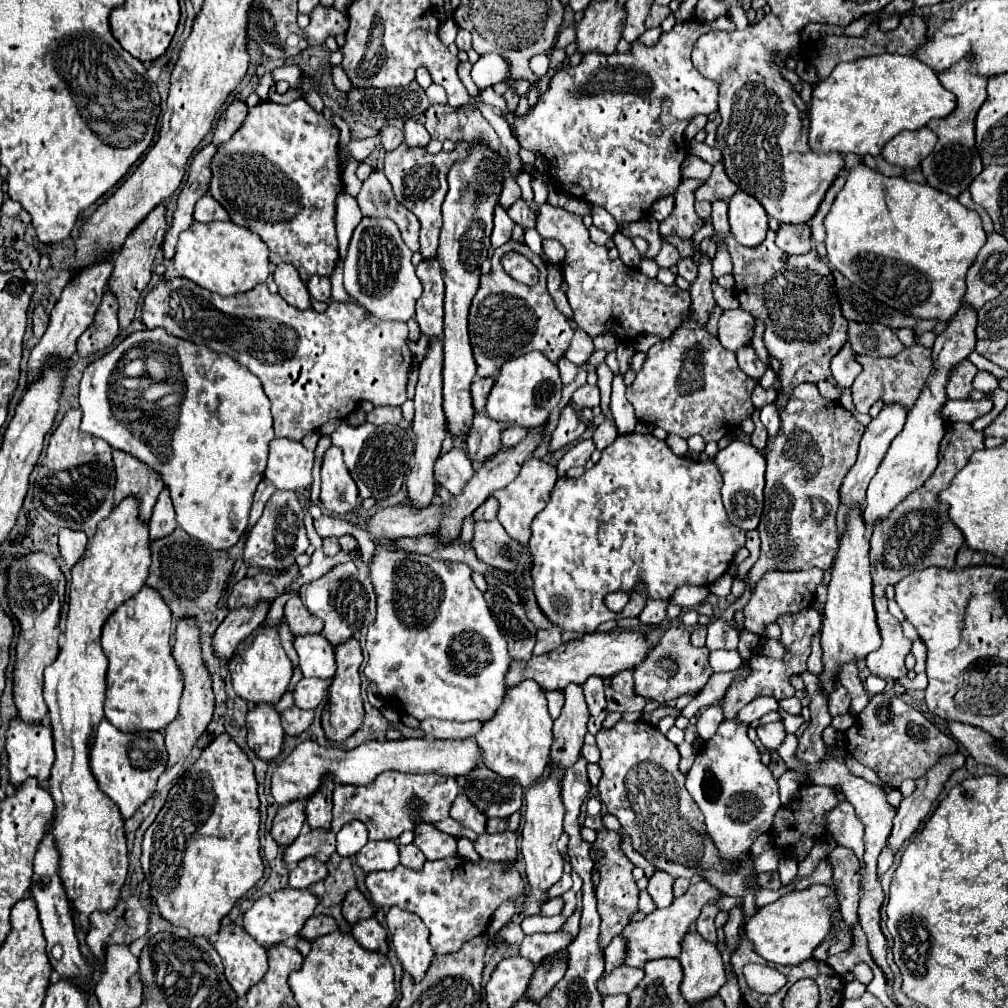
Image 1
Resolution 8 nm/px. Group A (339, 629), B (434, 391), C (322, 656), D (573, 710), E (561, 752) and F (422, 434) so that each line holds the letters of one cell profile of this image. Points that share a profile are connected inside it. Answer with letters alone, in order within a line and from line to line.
A
B F
C
D E

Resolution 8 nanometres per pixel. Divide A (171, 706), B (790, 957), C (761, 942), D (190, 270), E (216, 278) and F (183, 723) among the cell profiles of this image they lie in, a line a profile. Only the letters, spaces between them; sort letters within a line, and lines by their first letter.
A
B C
D E
F

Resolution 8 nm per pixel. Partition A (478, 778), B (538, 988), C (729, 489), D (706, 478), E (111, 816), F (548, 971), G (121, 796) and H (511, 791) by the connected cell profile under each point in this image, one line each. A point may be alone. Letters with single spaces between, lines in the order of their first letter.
A H
B F
C
D
E
G

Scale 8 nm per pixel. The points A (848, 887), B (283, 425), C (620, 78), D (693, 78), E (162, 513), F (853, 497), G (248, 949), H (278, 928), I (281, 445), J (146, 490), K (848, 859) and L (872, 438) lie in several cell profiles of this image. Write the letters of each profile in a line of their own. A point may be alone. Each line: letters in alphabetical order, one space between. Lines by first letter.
A K
B
C D
E
F L
G
H
I
J

